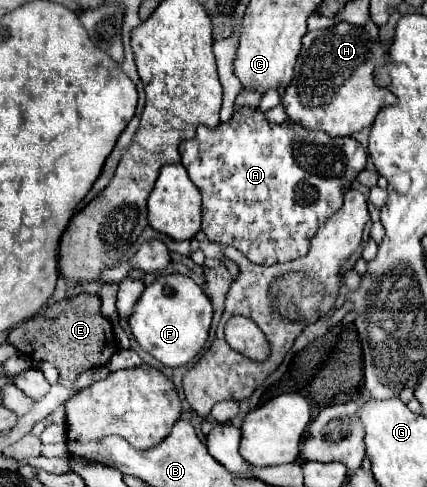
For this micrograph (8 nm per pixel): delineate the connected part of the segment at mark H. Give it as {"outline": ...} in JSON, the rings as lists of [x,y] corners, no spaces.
{"outline":[[[339,22],[327,30],[307,32],[293,84],[283,96],[287,116],[307,130],[323,130],[329,136],[351,136],[371,126],[385,106],[395,104],[395,96],[373,82],[373,70],[381,60],[387,60],[387,50],[381,42],[367,38],[361,26]]]}

